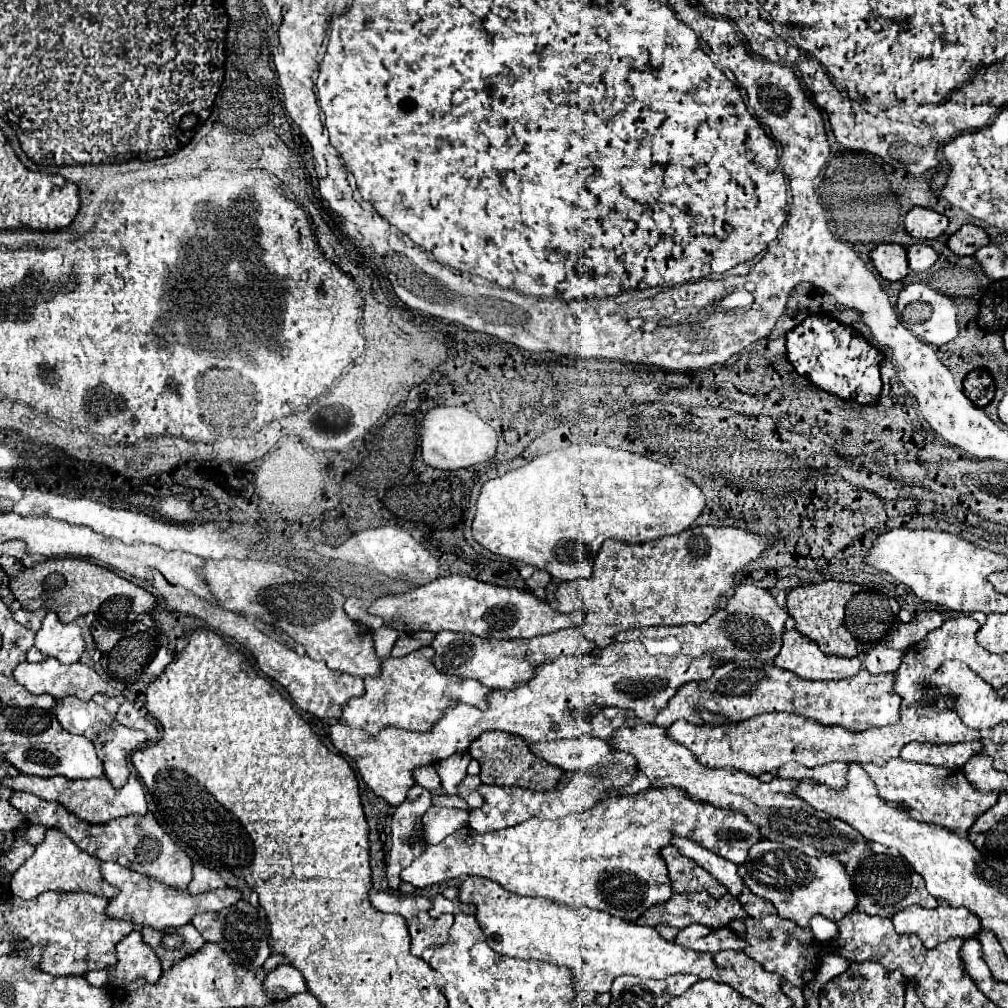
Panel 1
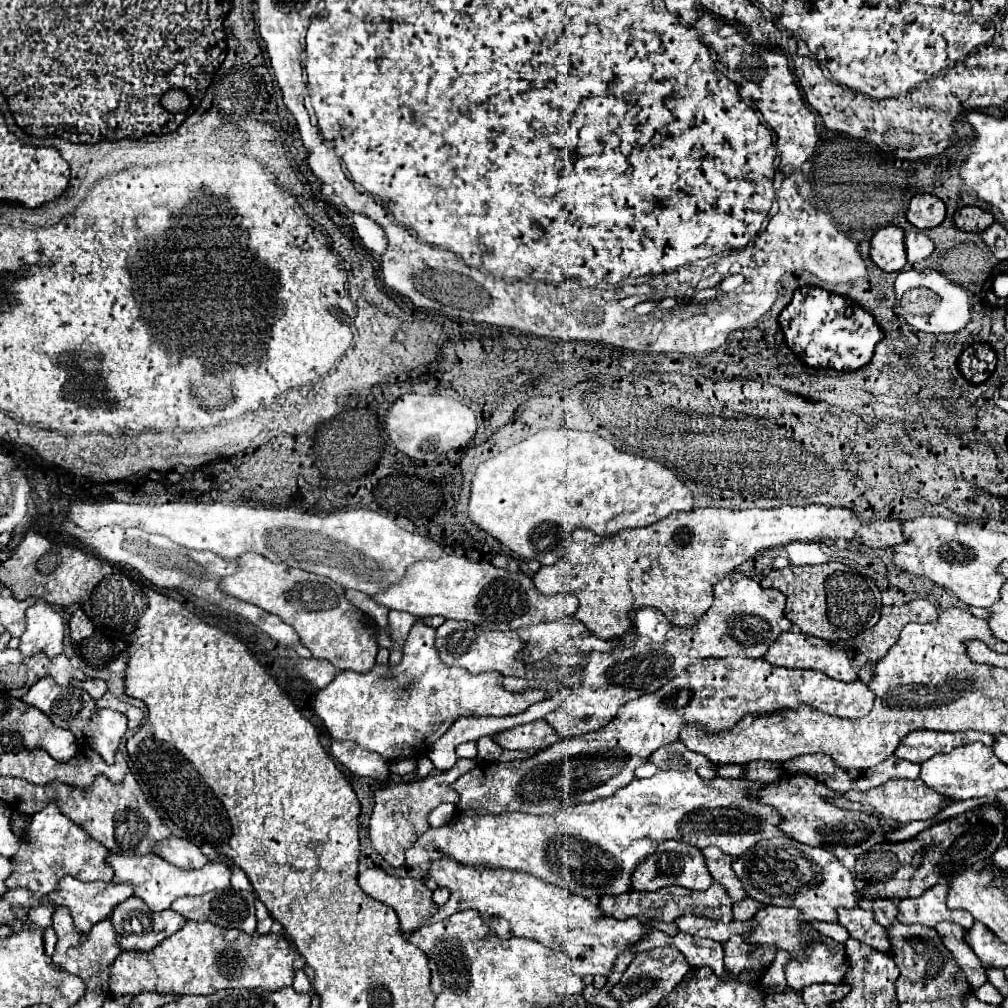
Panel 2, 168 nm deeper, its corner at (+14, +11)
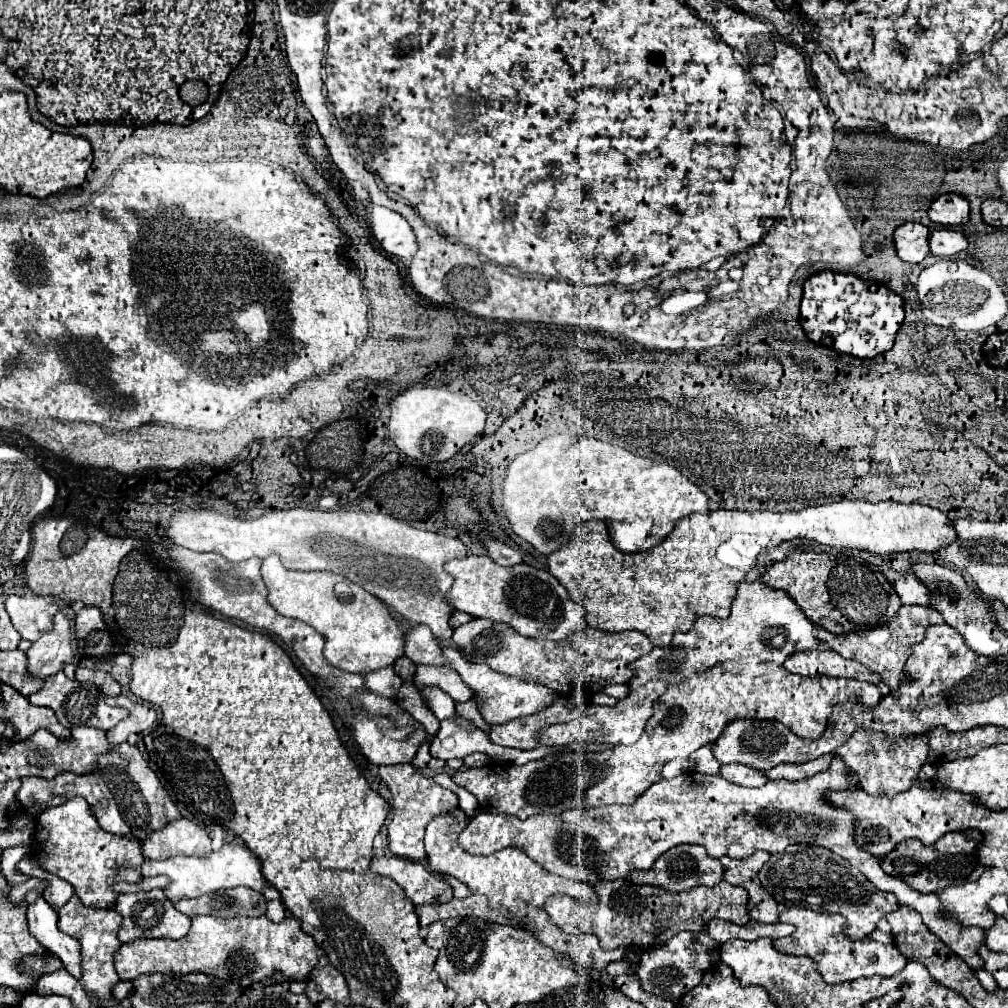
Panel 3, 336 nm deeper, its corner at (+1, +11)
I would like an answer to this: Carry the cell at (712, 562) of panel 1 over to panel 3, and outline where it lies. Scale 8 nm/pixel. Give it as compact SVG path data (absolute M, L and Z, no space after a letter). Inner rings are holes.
M839 500L823 506L811 506L803 510L787 512L741 512L741 510L711 510L707 514L691 514L689 522L677 524L673 532L659 544L645 552L621 552L613 546L607 534L607 526L601 520L583 522L571 542L549 556L549 572L559 580L559 584L571 594L571 598L585 606L587 622L593 628L607 632L639 630L655 646L669 646L675 632L689 632L699 616L727 618L731 600L735 594L735 584L745 578L745 574L755 566L757 556L763 550L789 542L793 538L809 538L811 542L837 548L837 550L867 550L873 554L893 554L893 552L935 552L957 538L949 518L925 504L897 504L897 502L865 502L865 500Z

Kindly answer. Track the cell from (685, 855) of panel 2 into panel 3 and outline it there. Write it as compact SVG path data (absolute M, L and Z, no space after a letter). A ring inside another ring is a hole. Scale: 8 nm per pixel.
M681 844L677 848L671 848L665 854L661 854L649 870L635 870L631 874L631 882L659 886L667 892L683 892L683 890L689 890L695 886L709 886L711 888L711 886L719 884L721 880L723 880L723 868L721 868L719 860L709 856L705 852L705 848L693 846L693 844Z

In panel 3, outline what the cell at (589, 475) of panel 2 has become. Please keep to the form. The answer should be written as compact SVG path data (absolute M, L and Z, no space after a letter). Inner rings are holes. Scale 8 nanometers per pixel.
M571 434L549 436L535 448L515 456L507 466L507 476L501 484L501 492L501 506L513 532L543 556L549 556L563 548L573 536L573 530L585 520L595 518L603 520L607 526L612 524L614 545L623 552L639 552L659 544L673 530L679 518L709 510L707 496L673 466L637 456L625 448L601 442L597 438Z

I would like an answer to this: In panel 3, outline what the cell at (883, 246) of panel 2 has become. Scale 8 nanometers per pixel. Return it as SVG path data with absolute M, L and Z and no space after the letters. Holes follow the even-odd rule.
M907 222L895 228L893 232L893 242L897 256L903 262L909 264L919 264L923 258L929 254L929 228L919 224L919 222Z

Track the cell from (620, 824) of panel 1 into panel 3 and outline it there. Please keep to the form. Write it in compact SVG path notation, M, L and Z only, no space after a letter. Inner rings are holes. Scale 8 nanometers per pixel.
M837 756L831 766L825 772L819 772L811 778L805 780L797 780L797 782L789 782L789 780L773 780L767 782L761 788L743 788L737 786L733 782L727 782L723 776L709 776L709 774L701 774L701 772L693 772L693 776L689 772L671 778L671 780L659 780L655 782L649 790L645 790L643 796L637 798L637 802L633 806L605 806L605 808L577 808L577 810L567 810L561 814L543 814L543 816L529 816L527 820L517 820L517 818L509 818L503 814L489 814L489 812L479 812L475 818L471 818L471 822L467 824L467 828L461 832L459 836L459 846L469 852L469 854L493 854L497 850L503 848L521 848L525 850L525 854L535 860L537 864L541 864L545 870L549 870L551 874L563 876L563 878L571 878L571 880L579 880L587 886L597 886L603 880L623 880L629 878L629 874L633 870L639 868L651 868L653 862L667 852L673 846L679 844L701 844L709 850L709 854L713 858L721 858L721 856L731 856L731 858L747 858L751 854L755 854L757 850L765 850L765 852L781 852L785 850L789 844L819 844L825 846L829 850L833 850L835 854L841 854L845 860L849 860L851 866L855 866L869 882L873 882L879 890L885 892L893 892L899 900L899 904L911 906L913 910L917 910L923 916L923 922L927 924L927 928L939 936L953 952L957 952L973 970L983 970L985 962L979 956L979 948L985 944L985 932L983 930L965 930L963 926L953 926L951 922L941 922L941 918L937 918L937 910L941 908L941 902L935 894L921 894L913 888L909 888L905 882L901 882L895 876L889 876L881 870L881 864L875 856L865 854L855 842L853 842L853 816L845 810L837 810L831 808L825 800L823 800L823 792L825 790L845 790L849 788L847 784L847 766L845 762Z

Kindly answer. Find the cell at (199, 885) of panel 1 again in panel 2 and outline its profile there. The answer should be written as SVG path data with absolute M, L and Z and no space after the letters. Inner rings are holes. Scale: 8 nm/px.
M170 836L164 842L158 842L154 852L178 868L200 868L208 862L196 844L178 836Z

